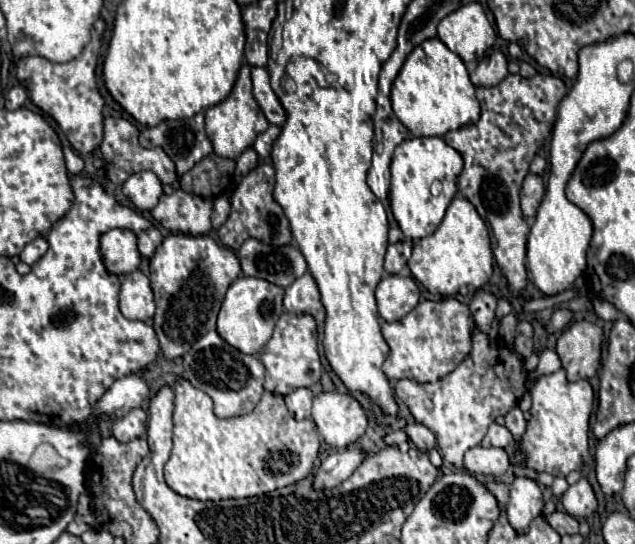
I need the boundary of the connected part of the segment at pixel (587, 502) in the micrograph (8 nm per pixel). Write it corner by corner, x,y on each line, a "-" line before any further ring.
581,476
579,482
575,482
573,486
567,488
561,502
563,502
563,508
575,518
591,516
597,510
595,492
593,492
593,488
585,476

